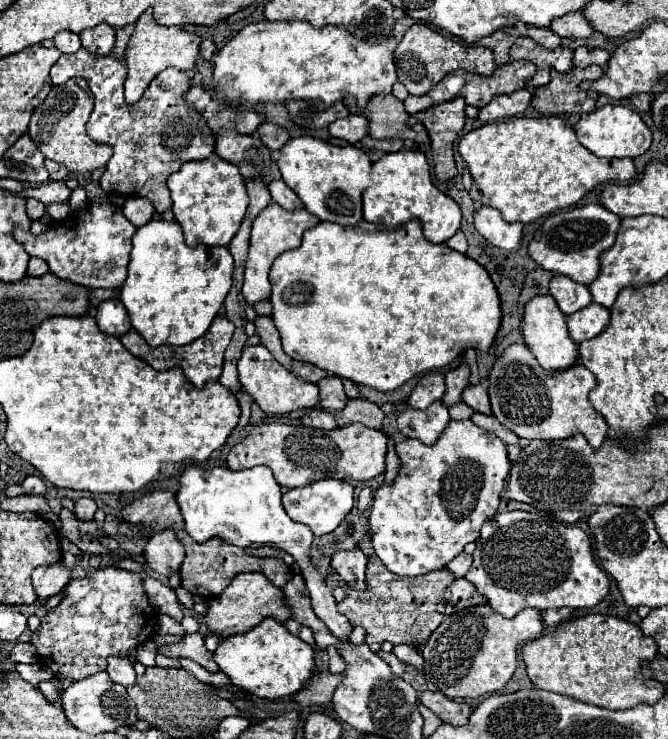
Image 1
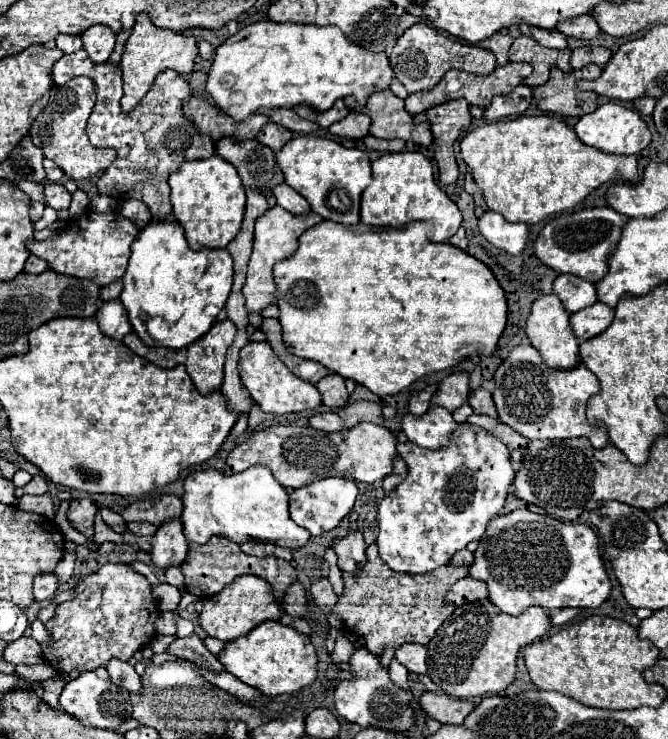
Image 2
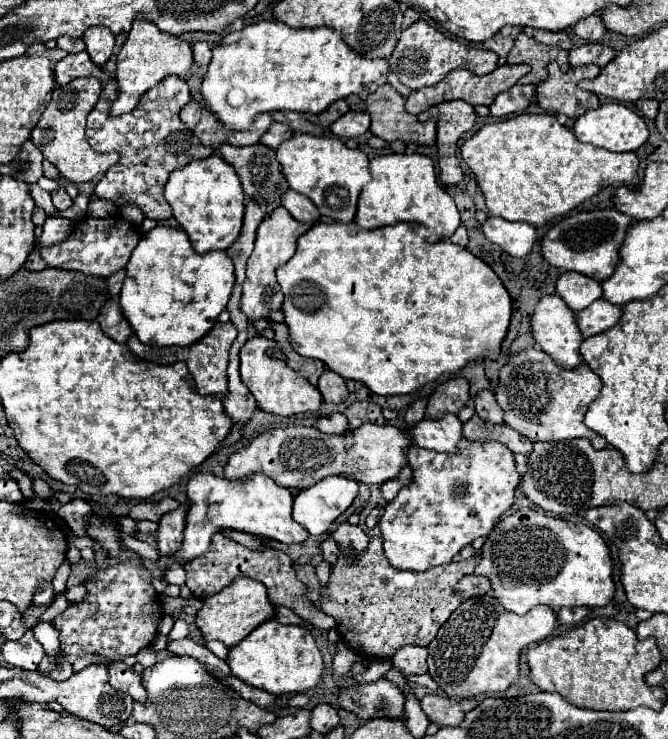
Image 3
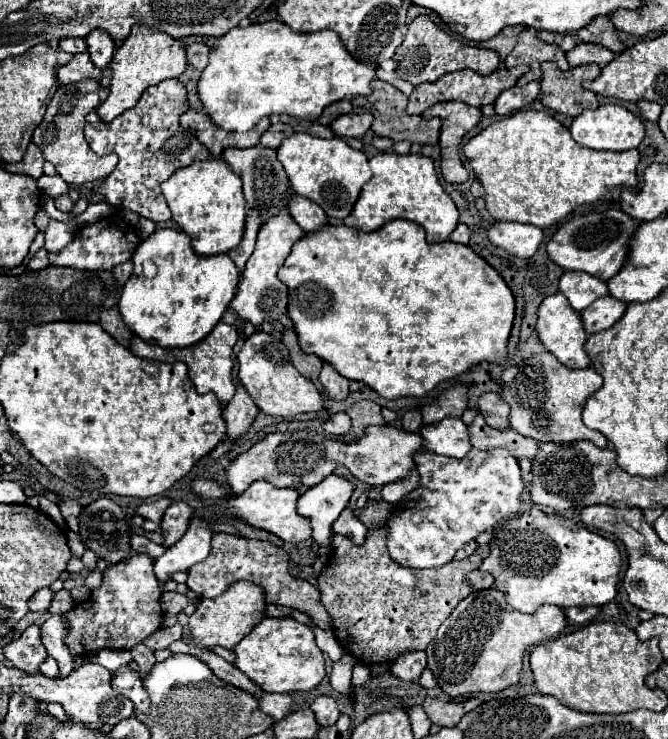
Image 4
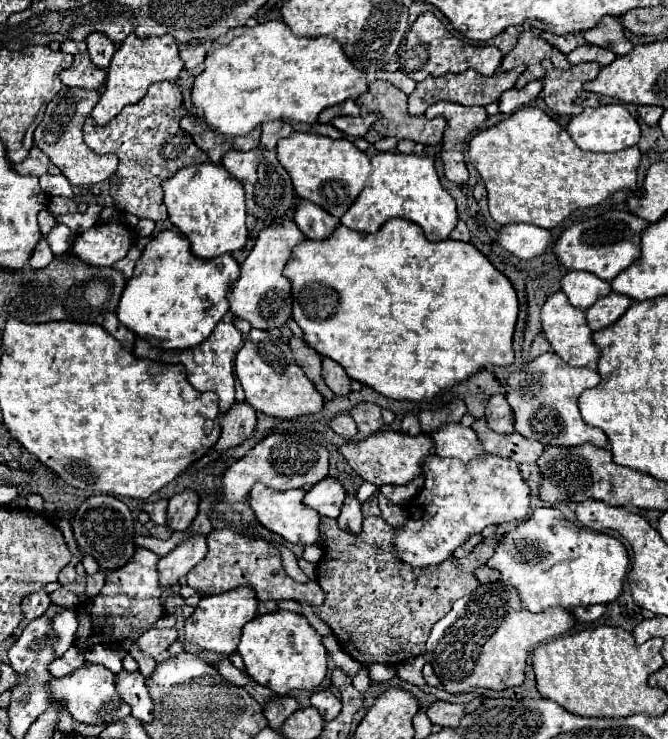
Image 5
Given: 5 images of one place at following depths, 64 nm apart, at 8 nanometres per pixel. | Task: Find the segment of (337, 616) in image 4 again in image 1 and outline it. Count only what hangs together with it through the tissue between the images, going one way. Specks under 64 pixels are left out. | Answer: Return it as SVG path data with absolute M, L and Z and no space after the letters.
M372 554L368 560L366 580L368 592L354 592L348 588L348 596L338 604L338 612L344 614L350 624L360 624L366 630L366 644L372 652L378 652L386 640L392 644L416 644L416 640L420 640L425 644L426 638L444 620L444 616L436 612L436 604L440 602L444 588L454 582L454 576L446 568L420 578L396 576L378 560L376 554Z

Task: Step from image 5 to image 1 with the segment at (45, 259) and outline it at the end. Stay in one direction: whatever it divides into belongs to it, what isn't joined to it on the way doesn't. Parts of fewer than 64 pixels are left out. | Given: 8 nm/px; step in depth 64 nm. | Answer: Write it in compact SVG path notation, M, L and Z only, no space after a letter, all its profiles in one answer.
M30 258L30 264L28 264L28 274L30 276L44 276L46 272L48 272L48 264L44 260Z

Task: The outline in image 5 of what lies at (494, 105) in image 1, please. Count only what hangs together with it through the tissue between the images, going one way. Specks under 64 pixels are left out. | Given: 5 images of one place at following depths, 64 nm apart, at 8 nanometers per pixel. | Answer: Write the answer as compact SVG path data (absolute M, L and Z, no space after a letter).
M540 80L528 82L528 84L526 84L524 88L520 88L520 90L516 90L516 88L506 90L506 92L500 96L500 100L498 100L498 108L500 108L502 114L512 114L512 112L516 112L518 108L528 106L528 104L540 94L540 90L542 90L542 82L540 82Z

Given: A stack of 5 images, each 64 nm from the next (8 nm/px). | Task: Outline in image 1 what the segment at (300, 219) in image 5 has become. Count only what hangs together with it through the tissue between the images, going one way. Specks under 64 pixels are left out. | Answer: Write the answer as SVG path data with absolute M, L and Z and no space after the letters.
M274 180L274 182L270 182L270 194L272 194L272 200L278 202L278 204L280 204L282 208L286 208L286 210L302 208L300 198L294 196L294 192L284 184L284 180Z

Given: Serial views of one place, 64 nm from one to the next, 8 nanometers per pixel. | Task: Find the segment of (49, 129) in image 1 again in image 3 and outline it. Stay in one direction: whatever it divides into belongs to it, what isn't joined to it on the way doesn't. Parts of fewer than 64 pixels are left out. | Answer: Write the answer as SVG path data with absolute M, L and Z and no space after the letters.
M92 76L76 78L68 82L66 86L56 86L52 92L50 104L46 106L42 118L38 120L38 124L34 126L30 134L30 140L44 154L44 158L52 162L68 182L74 182L74 184L90 182L94 176L104 174L118 160L118 152L106 152L106 154L96 152L88 144L84 134L86 116L90 114L98 98L100 98L100 82Z

